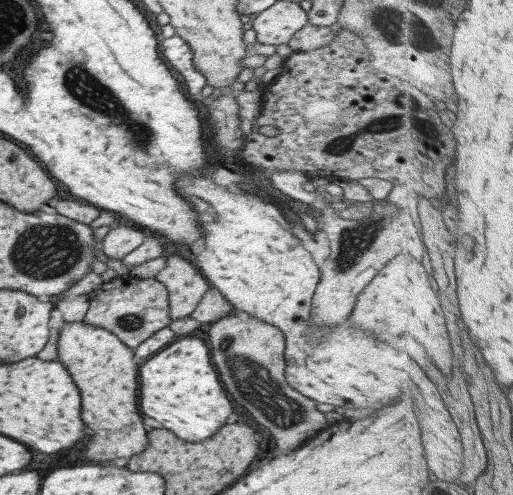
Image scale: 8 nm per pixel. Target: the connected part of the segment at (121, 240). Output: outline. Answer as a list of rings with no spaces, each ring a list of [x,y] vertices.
[[[121,225],[109,230],[103,238],[103,253],[110,259],[122,260],[128,253],[140,247],[146,237],[143,231]]]

